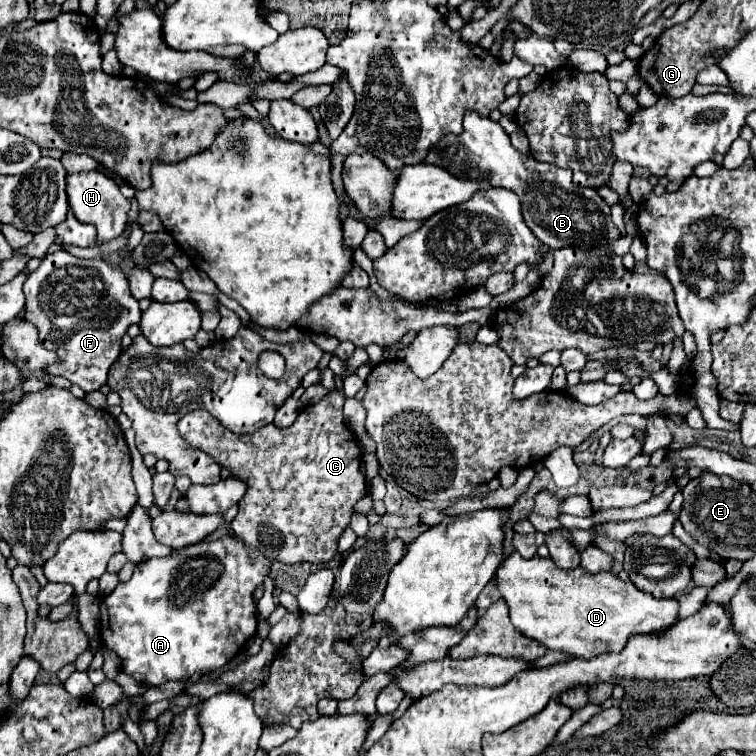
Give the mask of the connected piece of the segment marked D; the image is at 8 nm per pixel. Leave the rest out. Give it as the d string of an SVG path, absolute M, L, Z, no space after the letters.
M518 551L502 561L500 571L496 571L496 583L510 607L510 619L520 633L544 643L548 649L566 651L578 659L592 659L610 651L618 653L624 649L626 641L632 635L662 633L678 621L680 605L676 599L656 599L650 593L636 589L630 581L618 579L610 571L590 573L584 567L560 569L554 565L554 561L542 557L532 557L530 561L526 561Z

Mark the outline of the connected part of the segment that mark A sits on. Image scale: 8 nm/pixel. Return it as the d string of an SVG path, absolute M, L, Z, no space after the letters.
M230 535L228 539L216 539L216 541L200 541L196 545L186 545L178 551L172 551L168 557L152 557L146 561L140 561L134 569L134 575L128 583L120 583L108 597L102 599L102 639L108 649L116 651L122 659L122 671L132 675L140 683L148 685L162 685L166 681L178 681L178 679L190 679L196 671L214 671L226 665L246 643L248 639L256 633L256 605L252 599L252 591L264 583L270 571L270 561L264 557L264 553L258 553L258 549L248 549L248 545L242 545L238 537Z

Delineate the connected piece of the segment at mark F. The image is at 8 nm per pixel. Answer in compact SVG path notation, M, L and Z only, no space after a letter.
M54 251L42 259L32 275L28 275L24 295L24 319L38 327L42 345L60 359L60 363L50 365L46 373L64 377L86 393L98 391L106 383L108 369L122 351L120 343L124 333L130 325L138 323L142 315L122 269L104 259L78 259L66 251Z

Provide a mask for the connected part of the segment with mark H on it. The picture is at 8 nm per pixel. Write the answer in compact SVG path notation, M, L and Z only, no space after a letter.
M100 171L68 173L66 175L66 195L68 195L68 205L74 217L82 223L92 223L98 229L98 243L116 239L124 231L126 221L128 221L130 201L120 193L118 185L104 173Z

